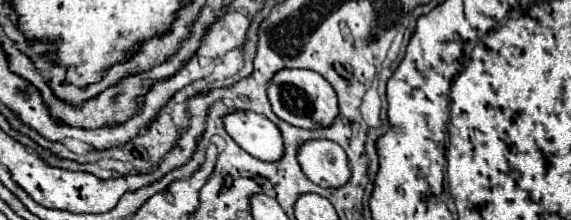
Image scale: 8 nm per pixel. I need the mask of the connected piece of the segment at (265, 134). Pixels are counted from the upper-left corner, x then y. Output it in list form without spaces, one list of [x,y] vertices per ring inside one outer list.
[[[237,111],[223,119],[227,133],[237,141],[241,149],[261,161],[283,159],[283,137],[279,127],[267,117],[253,111]]]

